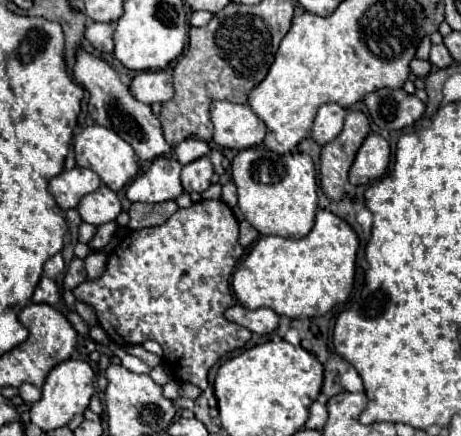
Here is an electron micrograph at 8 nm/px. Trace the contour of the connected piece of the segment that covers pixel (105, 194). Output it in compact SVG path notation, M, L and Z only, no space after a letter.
M102 184L96 192L84 196L78 204L78 212L82 220L92 226L100 226L110 220L116 220L120 210L122 206L116 192L112 192L106 184Z

